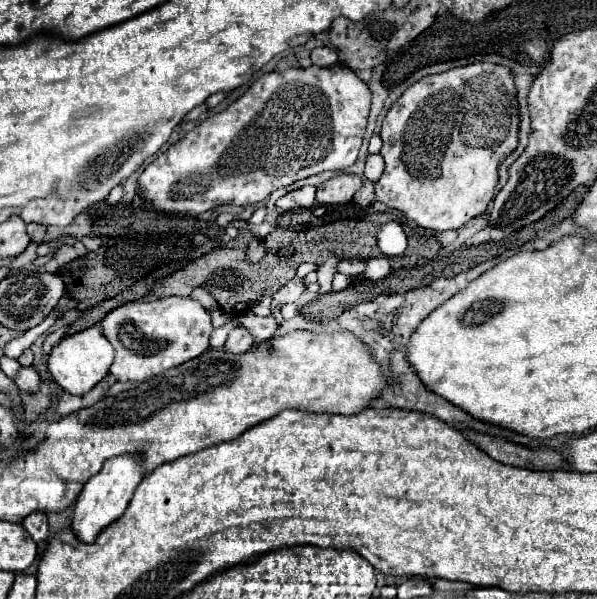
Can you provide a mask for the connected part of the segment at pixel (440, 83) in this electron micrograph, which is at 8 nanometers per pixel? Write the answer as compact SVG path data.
M475 62L463 68L451 68L447 72L441 74L431 74L421 78L419 82L415 82L413 86L409 86L389 108L385 120L383 120L383 128L381 128L381 138L383 138L383 148L381 154L385 158L385 170L383 176L375 182L375 196L379 202L383 202L387 208L397 208L401 210L407 218L415 220L419 226L423 228L431 228L431 230L455 230L461 228L467 220L483 214L493 198L495 192L495 184L499 180L497 174L497 166L501 164L501 160L517 148L517 132L519 132L519 108L517 108L517 92L513 86L513 76L511 70L507 66L501 64L491 64L491 62Z

